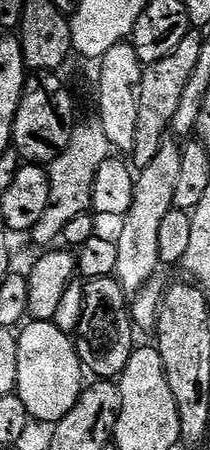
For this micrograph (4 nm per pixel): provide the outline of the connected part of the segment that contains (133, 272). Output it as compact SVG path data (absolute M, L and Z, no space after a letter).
M167 137L163 139L156 157L152 157L152 161L148 161L148 165L144 165L137 172L132 193L132 209L128 209L128 213L121 216L122 228L116 234L118 256L114 275L127 297L137 295L141 287L147 286L153 280L150 278L153 277L154 270L159 270L160 224L164 222L168 212L175 210L174 194L176 185L180 182L181 156L179 140Z

